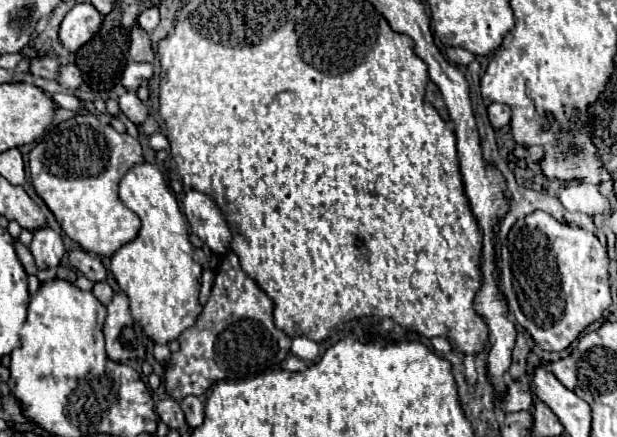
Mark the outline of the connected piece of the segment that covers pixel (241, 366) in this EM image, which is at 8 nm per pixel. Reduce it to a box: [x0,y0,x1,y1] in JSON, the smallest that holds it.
[166,252,290,400]

